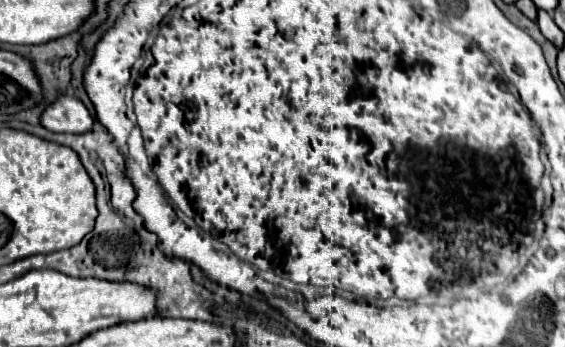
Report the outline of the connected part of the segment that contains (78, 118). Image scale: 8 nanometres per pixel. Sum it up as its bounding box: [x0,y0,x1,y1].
[40,94,92,134]

